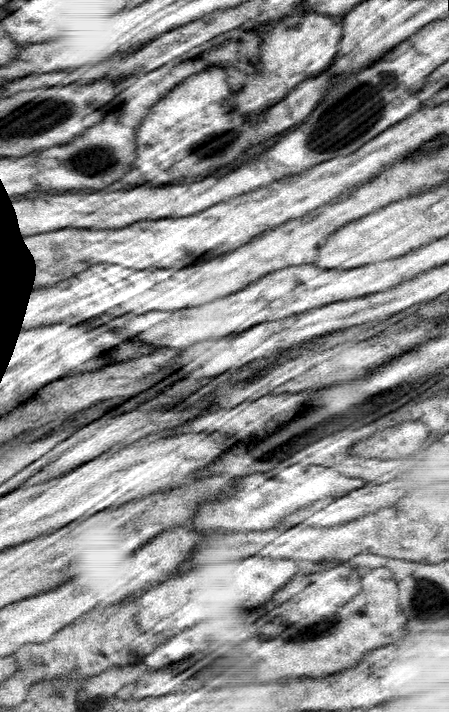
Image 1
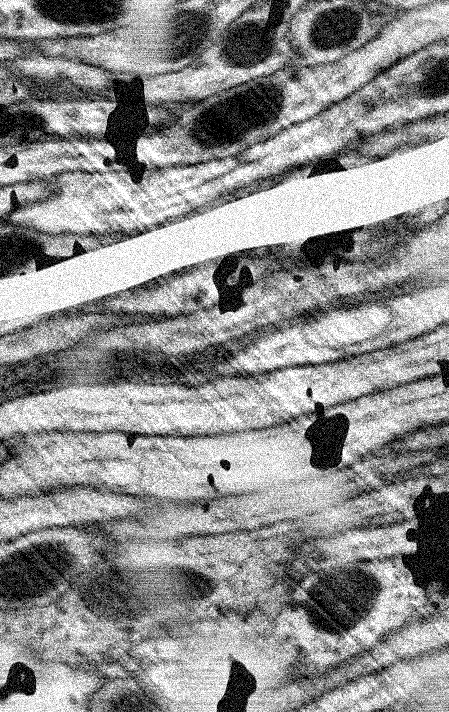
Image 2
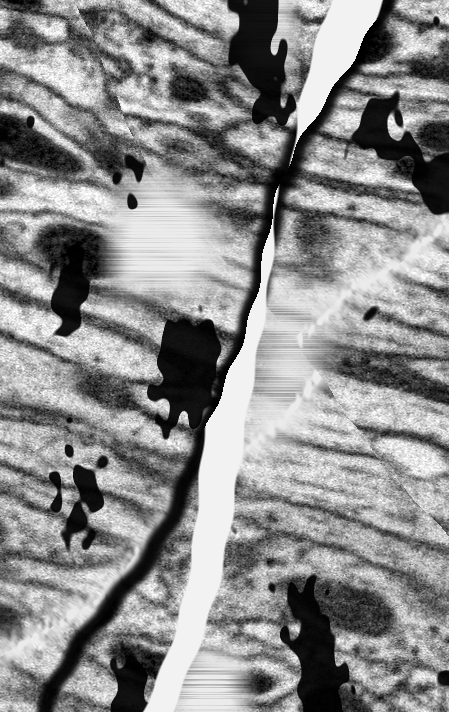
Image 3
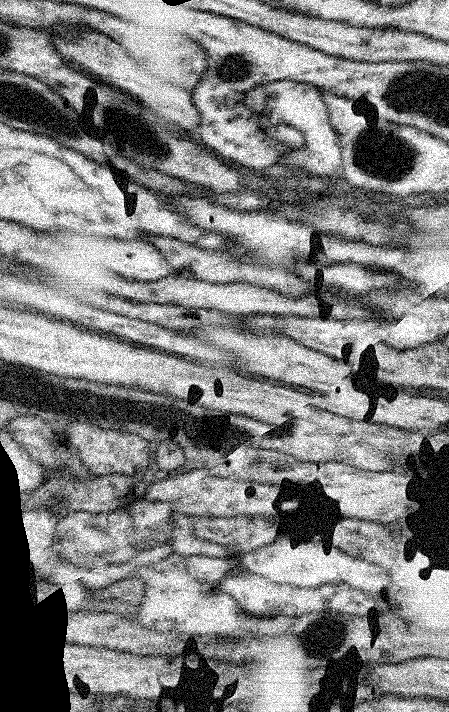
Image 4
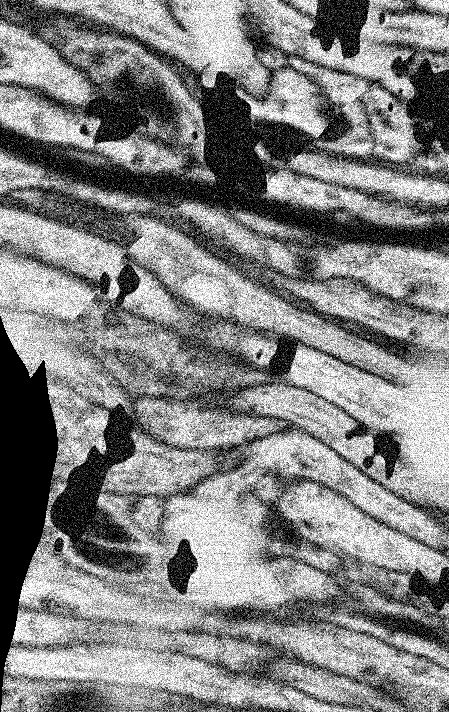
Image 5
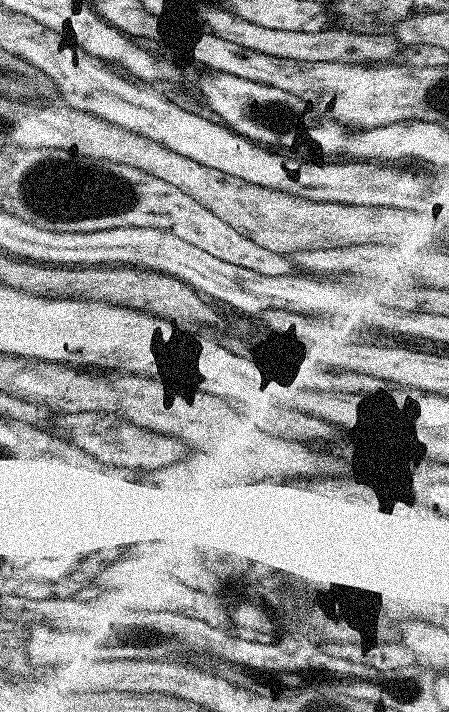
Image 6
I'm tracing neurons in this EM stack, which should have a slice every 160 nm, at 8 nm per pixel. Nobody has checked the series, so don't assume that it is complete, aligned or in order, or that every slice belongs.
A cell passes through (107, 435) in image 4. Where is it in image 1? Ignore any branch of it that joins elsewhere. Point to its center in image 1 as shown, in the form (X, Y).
(394, 443)

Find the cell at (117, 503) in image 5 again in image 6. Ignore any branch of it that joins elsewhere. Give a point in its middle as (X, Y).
(261, 670)

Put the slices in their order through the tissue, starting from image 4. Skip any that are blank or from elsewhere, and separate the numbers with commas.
4, 1, 5, 6, 3, 2

